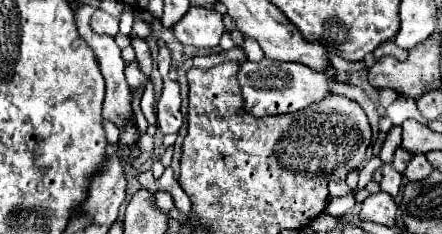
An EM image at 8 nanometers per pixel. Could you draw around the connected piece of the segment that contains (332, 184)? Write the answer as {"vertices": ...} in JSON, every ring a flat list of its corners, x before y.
{"vertices":[[331,180,328,183,328,189,330,195,335,197,345,196,351,192,351,189,347,185,346,181,340,180]]}

